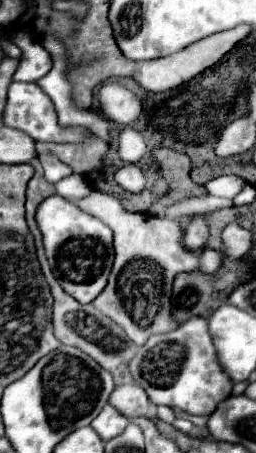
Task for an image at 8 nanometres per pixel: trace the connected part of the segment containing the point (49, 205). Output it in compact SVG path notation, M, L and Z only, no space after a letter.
M59 194L49 196L37 210L37 224L43 232L43 244L57 280L77 302L93 302L107 286L107 278L113 266L113 232L99 218L85 214L73 202Z

